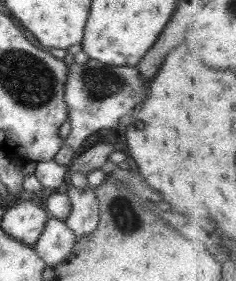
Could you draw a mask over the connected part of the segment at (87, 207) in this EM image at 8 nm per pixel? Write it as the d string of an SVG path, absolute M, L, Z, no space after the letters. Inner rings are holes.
M68 185L65 195L71 204L70 214L63 220L68 229L72 230L77 240L94 232L98 226L98 199L91 187L80 189Z

